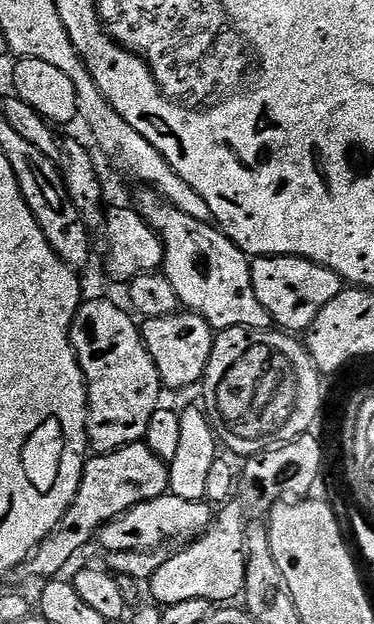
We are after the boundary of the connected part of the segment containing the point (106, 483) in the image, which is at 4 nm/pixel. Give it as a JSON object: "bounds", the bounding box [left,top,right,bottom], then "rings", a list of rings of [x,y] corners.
{"bounds":[16,442,169,582],"rings":[[[144,442],[128,444],[114,452],[90,455],[85,462],[79,490],[67,514],[63,514],[61,525],[16,568],[16,579],[20,581],[28,577],[38,577],[48,582],[58,577],[66,560],[69,560],[79,547],[94,543],[103,525],[114,520],[119,514],[143,502],[151,502],[168,492],[169,465]]]}

